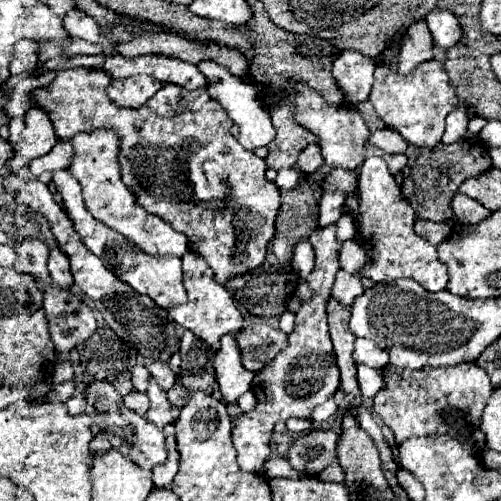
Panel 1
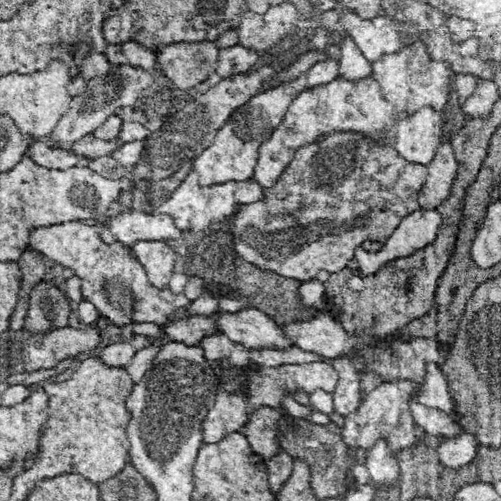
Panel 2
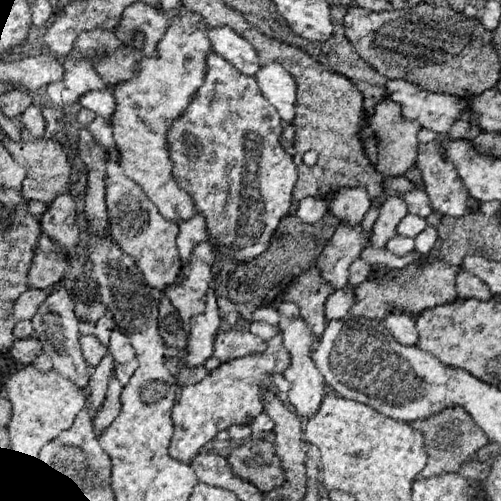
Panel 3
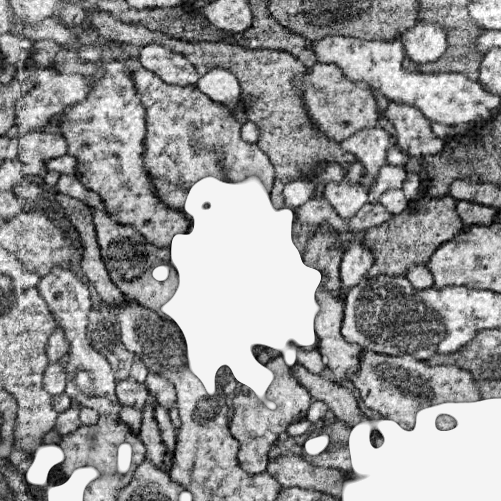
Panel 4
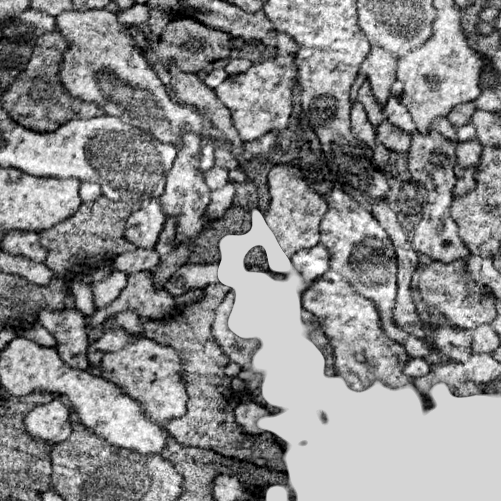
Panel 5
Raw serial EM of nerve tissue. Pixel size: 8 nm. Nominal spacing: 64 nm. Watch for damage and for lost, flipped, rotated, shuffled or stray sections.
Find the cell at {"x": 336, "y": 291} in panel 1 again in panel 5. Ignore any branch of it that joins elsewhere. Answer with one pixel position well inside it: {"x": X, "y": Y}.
{"x": 142, "y": 228}

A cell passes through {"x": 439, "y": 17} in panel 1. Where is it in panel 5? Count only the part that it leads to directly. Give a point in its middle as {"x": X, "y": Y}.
{"x": 49, "y": 421}

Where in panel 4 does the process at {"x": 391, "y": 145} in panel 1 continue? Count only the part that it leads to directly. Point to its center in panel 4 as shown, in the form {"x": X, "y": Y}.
{"x": 396, "y": 157}

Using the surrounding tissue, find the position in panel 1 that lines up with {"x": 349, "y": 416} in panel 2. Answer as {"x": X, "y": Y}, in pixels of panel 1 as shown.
{"x": 410, "y": 143}

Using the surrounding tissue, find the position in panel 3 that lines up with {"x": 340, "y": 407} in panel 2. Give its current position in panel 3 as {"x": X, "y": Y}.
{"x": 426, "y": 208}

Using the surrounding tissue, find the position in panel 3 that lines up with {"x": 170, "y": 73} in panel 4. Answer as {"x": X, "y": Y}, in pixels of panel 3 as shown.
{"x": 233, "y": 56}

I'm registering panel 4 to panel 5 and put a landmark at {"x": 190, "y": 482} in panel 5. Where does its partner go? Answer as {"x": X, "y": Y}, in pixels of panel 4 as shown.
{"x": 268, "y": 12}

